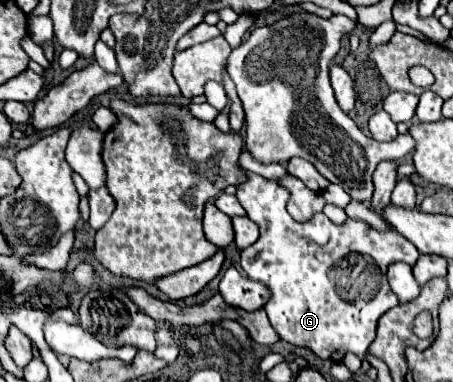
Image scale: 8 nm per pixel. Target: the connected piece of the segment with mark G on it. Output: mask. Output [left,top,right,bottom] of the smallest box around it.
[235,170,419,362]

